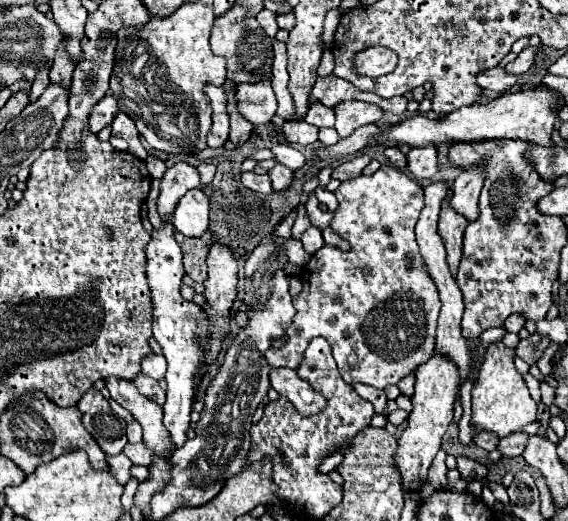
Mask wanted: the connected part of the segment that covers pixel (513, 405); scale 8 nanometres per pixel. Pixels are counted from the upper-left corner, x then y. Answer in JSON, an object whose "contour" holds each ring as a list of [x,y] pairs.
{"contour":[[[491,343],[481,361],[477,383],[473,385],[473,419],[471,423],[487,433],[495,433],[499,439],[509,433],[523,431],[525,425],[537,419],[537,403],[529,395],[529,389],[513,365],[515,349],[505,347],[503,343]]]}

